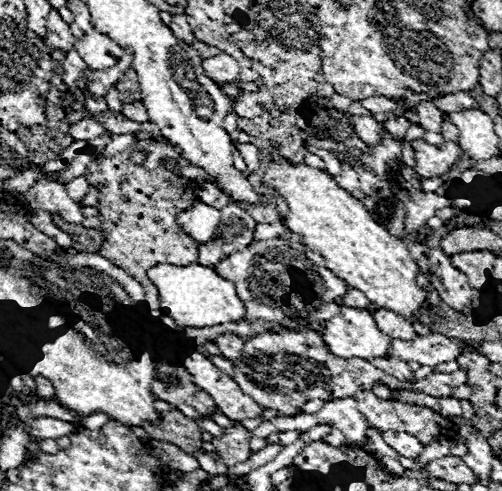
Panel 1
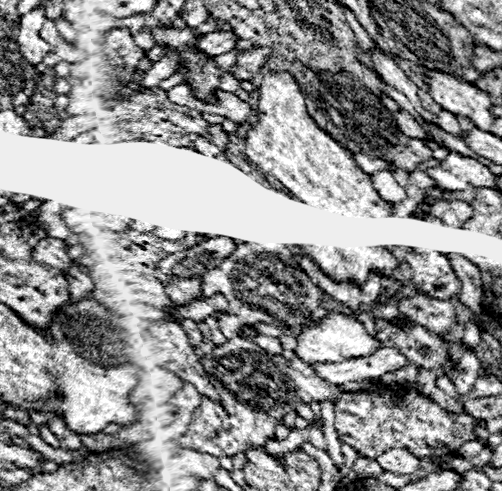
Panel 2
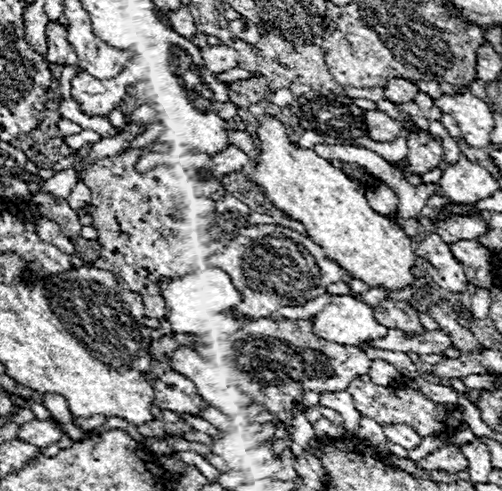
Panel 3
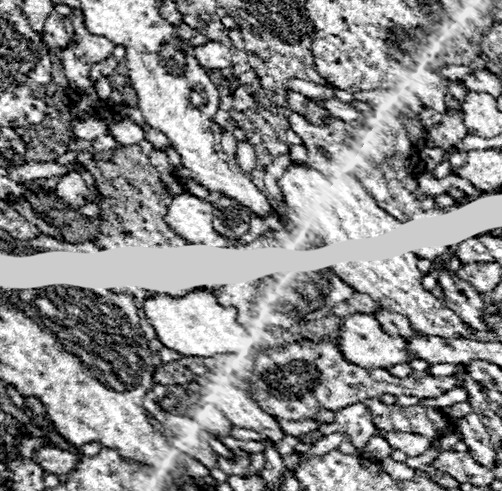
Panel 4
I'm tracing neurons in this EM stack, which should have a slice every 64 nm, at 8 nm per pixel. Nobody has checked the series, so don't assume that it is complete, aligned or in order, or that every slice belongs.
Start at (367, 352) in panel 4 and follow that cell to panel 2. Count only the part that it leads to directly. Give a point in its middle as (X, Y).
(335, 340)

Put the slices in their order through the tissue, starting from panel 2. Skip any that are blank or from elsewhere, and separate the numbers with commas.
2, 3, 1, 4

